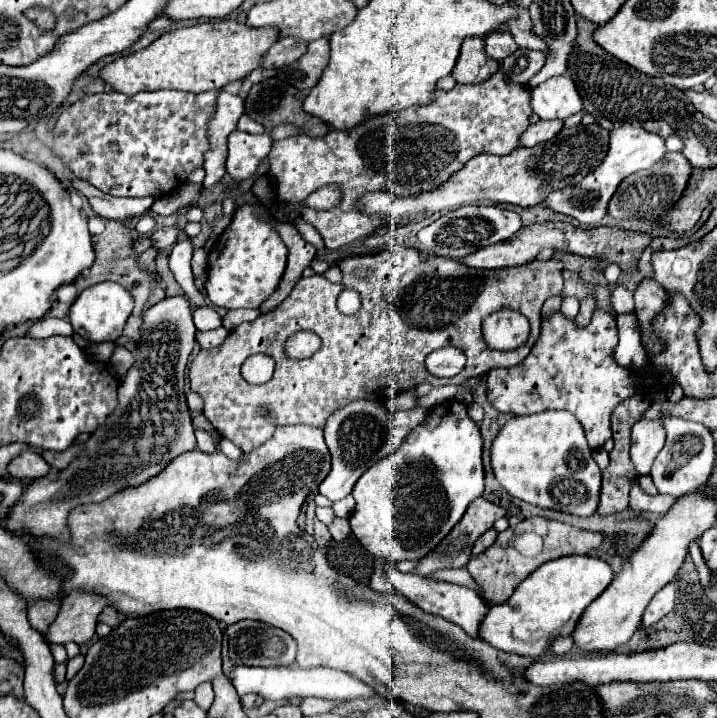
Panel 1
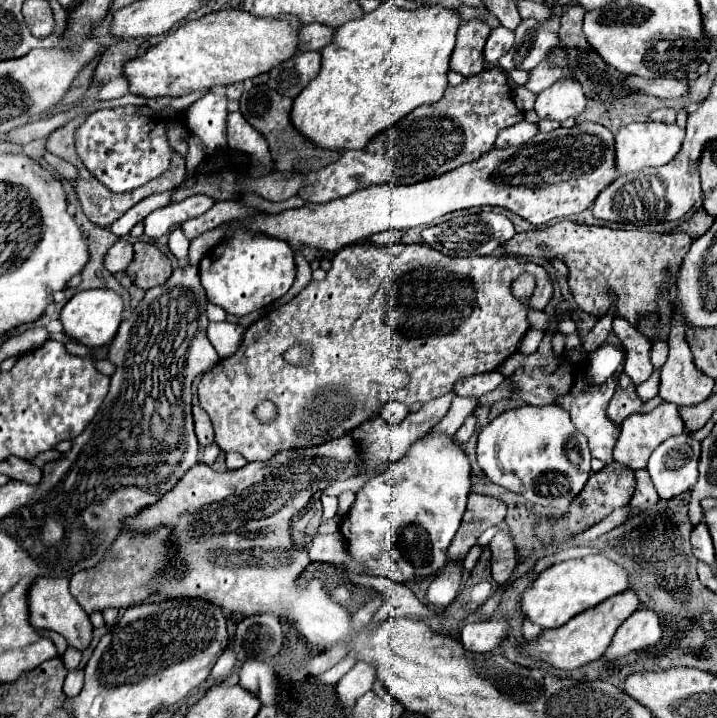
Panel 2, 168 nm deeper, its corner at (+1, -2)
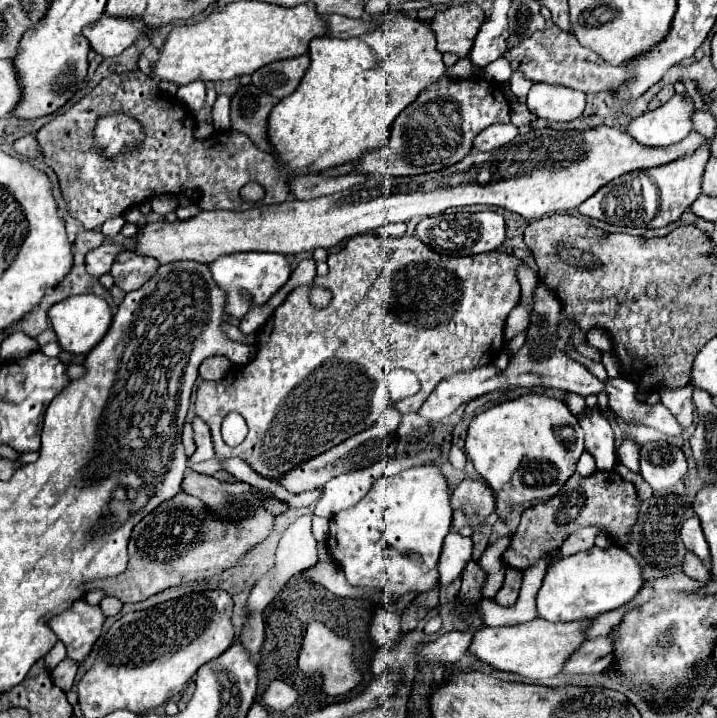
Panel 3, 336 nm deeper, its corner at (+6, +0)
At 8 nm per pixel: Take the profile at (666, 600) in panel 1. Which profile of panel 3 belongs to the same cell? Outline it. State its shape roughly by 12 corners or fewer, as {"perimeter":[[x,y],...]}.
{"perimeter":[[610,637],[584,641],[562,673],[602,673],[612,665]]}

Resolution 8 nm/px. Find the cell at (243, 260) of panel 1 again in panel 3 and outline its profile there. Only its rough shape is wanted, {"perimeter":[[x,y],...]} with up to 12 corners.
{"perimeter":[[234,253],[210,263],[226,313],[266,305],[290,277],[280,253]]}

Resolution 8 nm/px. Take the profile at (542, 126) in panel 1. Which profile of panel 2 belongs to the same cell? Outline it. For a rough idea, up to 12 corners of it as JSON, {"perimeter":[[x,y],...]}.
{"perimeter":[[517,123],[499,133],[497,147],[523,145],[539,133],[533,123]]}

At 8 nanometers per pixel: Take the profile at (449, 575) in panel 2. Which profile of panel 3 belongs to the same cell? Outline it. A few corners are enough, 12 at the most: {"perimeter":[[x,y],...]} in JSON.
{"perimeter":[[454,531],[446,535],[440,585],[452,583],[472,559],[474,543]]}

